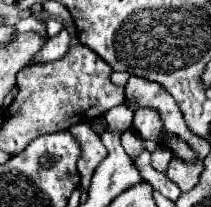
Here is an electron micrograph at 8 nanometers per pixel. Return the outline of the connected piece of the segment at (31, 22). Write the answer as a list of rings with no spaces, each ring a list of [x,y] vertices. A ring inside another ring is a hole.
[[[28,16],[28,18],[24,18],[24,20],[20,20],[18,24],[16,24],[16,30],[18,32],[26,32],[26,30],[36,30],[36,32],[42,32],[44,34],[44,26],[38,22],[38,18],[34,18],[34,16]]]

